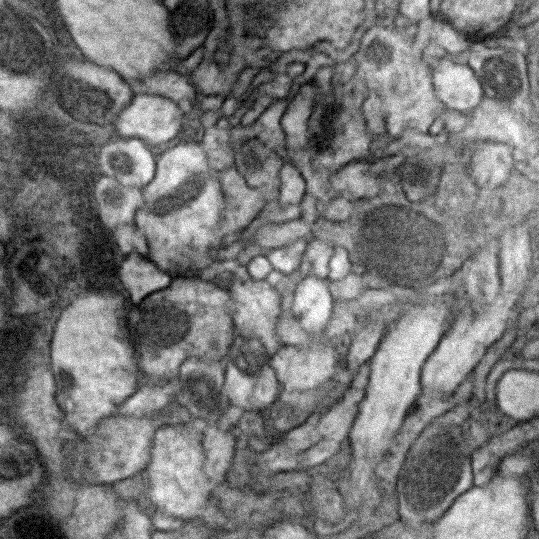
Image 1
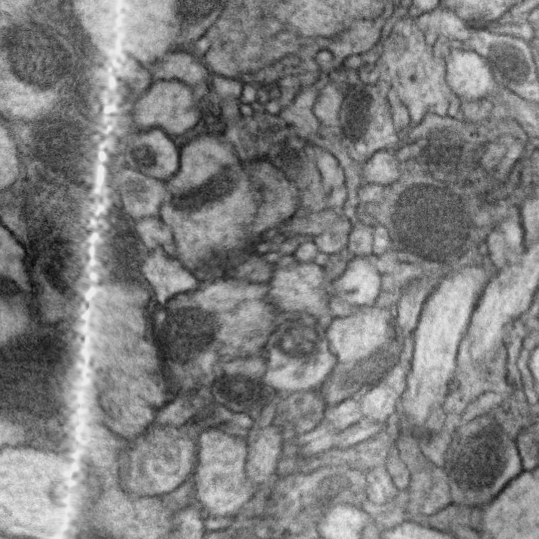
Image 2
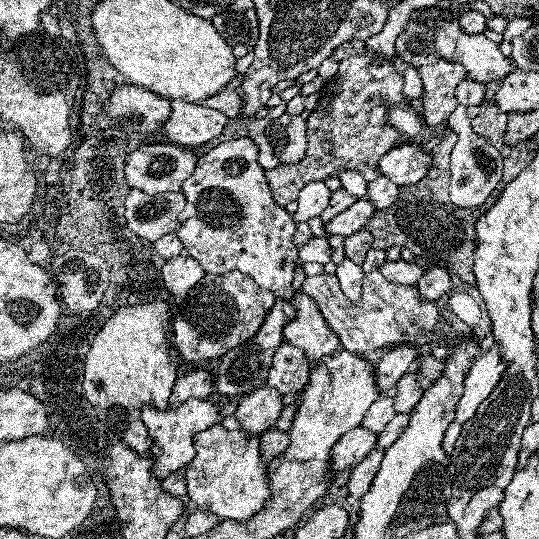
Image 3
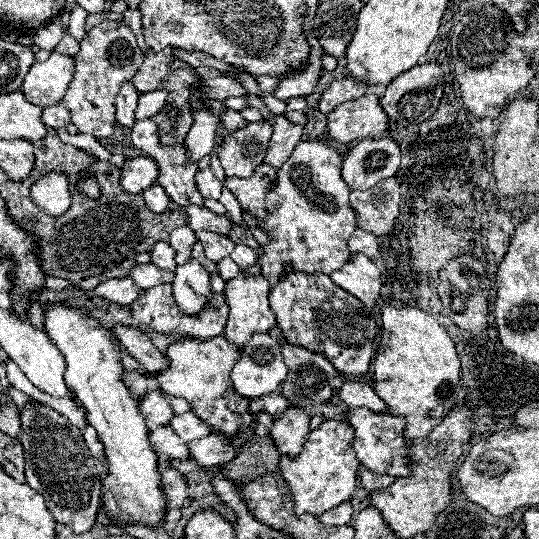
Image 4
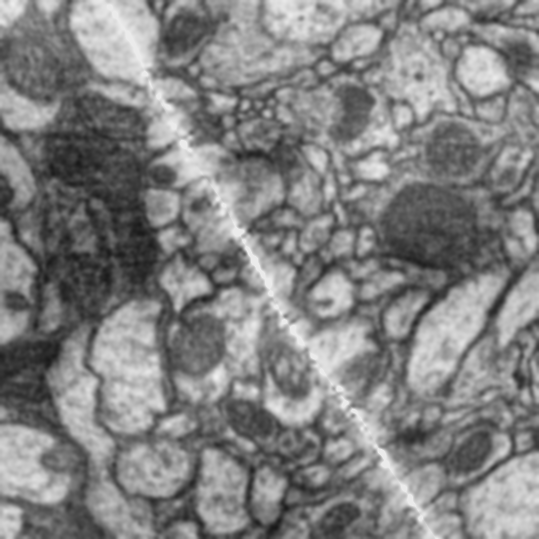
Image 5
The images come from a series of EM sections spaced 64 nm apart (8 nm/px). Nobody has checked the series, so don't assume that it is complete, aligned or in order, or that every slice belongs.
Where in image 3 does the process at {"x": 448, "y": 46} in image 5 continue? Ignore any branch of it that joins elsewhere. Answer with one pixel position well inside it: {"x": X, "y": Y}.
{"x": 473, "y": 22}

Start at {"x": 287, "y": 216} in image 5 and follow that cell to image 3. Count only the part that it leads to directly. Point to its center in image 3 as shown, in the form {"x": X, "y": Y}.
{"x": 347, "y": 223}

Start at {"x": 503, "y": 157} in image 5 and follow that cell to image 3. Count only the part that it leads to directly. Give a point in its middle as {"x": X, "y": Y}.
{"x": 521, "y": 126}

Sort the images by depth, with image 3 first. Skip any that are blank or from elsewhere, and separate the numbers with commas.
3, 4, 1, 2, 5

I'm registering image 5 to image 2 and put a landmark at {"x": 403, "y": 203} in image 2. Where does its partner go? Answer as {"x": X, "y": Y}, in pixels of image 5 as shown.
{"x": 402, "y": 203}

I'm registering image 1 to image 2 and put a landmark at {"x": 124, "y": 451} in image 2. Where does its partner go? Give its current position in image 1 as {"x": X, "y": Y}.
{"x": 71, "y": 442}

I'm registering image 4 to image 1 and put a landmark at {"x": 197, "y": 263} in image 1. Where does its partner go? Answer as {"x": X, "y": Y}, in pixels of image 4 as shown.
{"x": 301, "y": 255}

